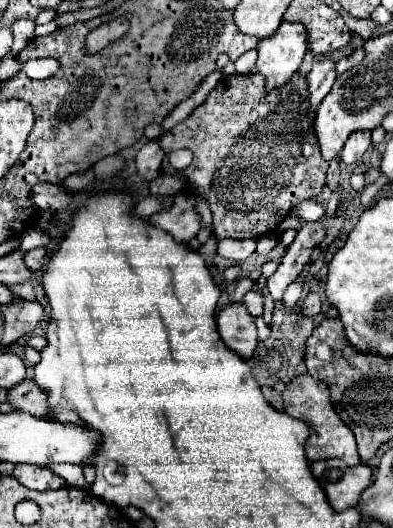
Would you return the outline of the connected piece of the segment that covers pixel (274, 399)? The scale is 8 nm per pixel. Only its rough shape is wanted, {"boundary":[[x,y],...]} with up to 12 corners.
{"boundary":[[262,388],[264,398],[276,408],[284,412],[280,392],[270,388]]}

